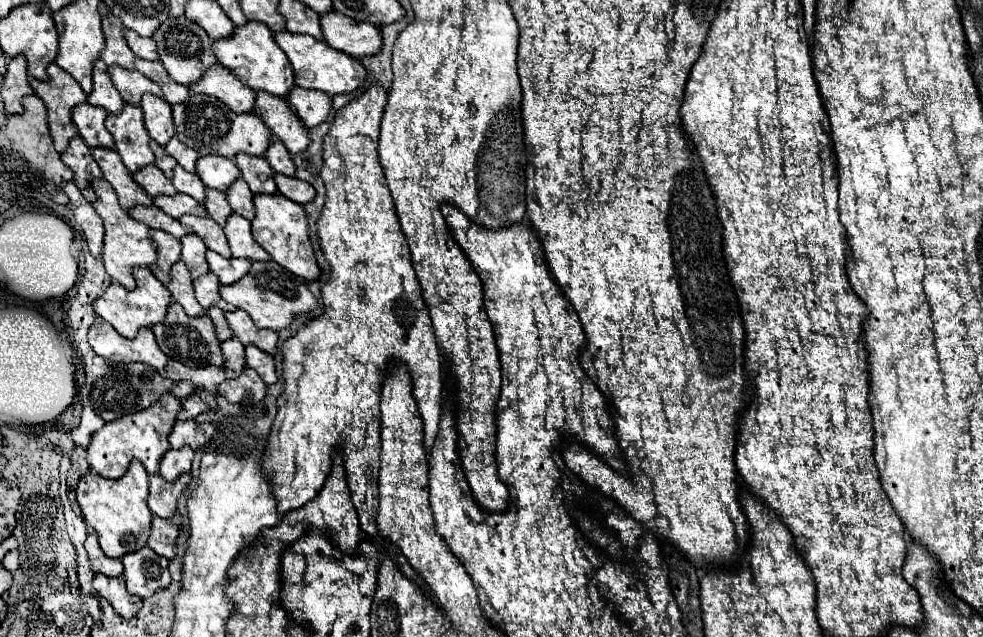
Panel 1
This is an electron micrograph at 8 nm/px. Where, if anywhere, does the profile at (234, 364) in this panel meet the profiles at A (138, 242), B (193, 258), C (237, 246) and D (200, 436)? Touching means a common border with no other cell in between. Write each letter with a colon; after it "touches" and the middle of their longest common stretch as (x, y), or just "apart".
A: apart
B: apart
C: apart
D: apart

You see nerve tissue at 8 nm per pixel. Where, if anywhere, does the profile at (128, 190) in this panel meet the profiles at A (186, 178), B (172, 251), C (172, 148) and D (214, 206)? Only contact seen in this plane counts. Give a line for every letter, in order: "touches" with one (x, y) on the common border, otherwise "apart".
A: apart
B: apart
C: apart
D: apart

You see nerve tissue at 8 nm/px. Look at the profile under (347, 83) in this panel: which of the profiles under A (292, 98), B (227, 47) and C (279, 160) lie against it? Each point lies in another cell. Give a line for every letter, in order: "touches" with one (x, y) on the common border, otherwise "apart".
A: touches (314, 89)
B: touches (286, 56)
C: apart

